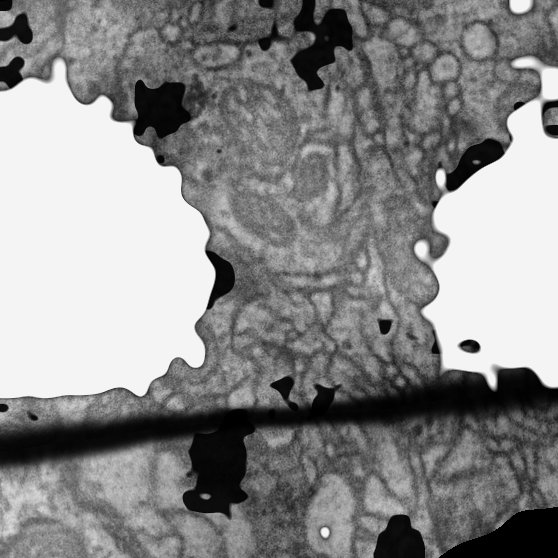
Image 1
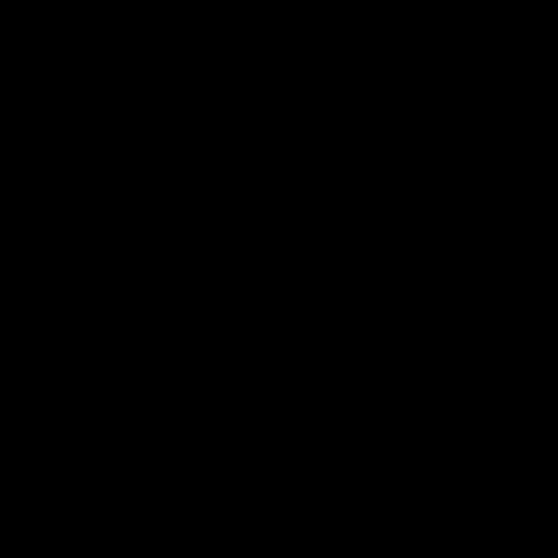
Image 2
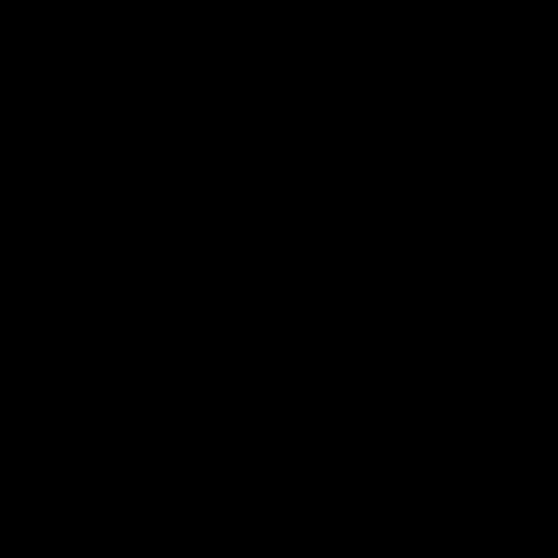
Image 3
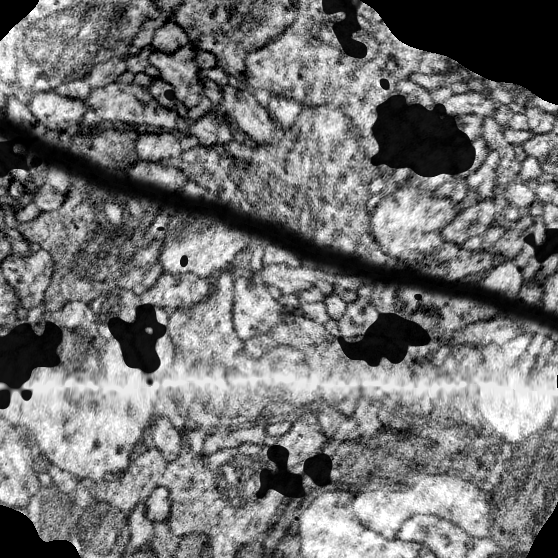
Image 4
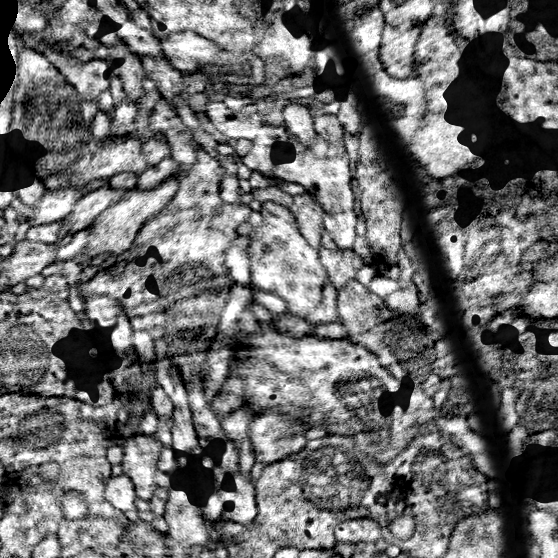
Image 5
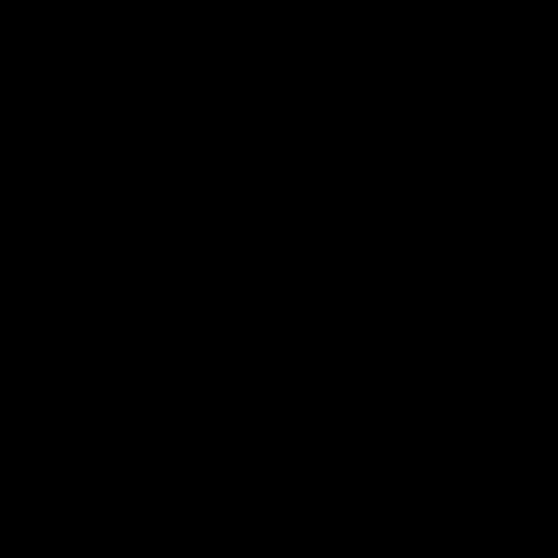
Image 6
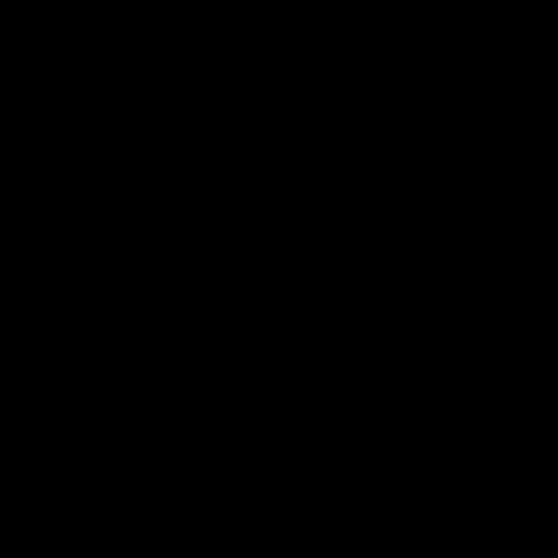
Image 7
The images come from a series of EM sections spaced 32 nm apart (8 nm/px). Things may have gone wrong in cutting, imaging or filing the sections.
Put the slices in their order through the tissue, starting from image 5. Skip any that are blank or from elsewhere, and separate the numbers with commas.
5, 1, 4

